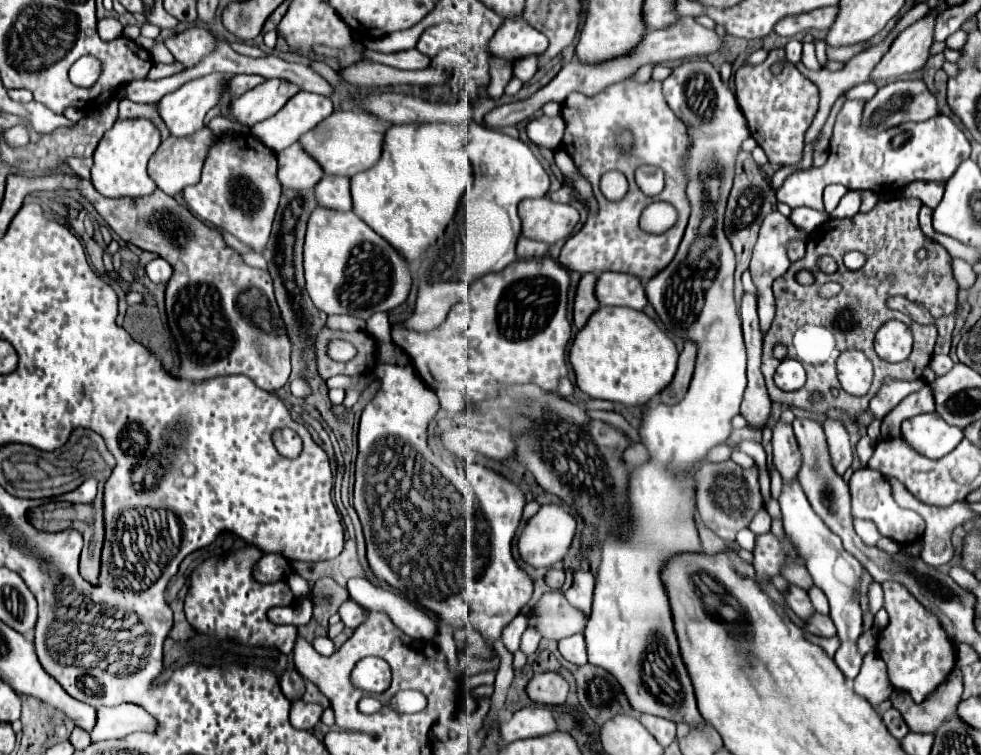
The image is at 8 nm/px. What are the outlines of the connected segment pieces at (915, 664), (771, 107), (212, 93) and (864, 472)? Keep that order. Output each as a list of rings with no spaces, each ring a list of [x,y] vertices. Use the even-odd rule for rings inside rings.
[[[884,581],[882,589],[884,609],[890,615],[890,623],[878,637],[878,655],[888,665],[890,683],[896,689],[910,693],[916,703],[922,703],[942,681],[946,681],[954,669],[954,645],[946,637],[938,617],[926,611],[904,585],[898,585],[896,581]]]
[[[772,49],[766,57],[766,61],[758,63],[758,65],[750,65],[744,63],[736,75],[736,99],[738,105],[748,121],[748,129],[752,133],[752,137],[756,139],[756,143],[764,149],[764,153],[768,155],[768,161],[772,165],[798,165],[802,161],[804,155],[804,135],[806,129],[810,127],[816,111],[818,111],[818,87],[806,79],[790,61],[786,61],[786,51],[784,49]],[[776,63],[782,63],[782,71],[780,73],[772,73],[772,67]]]
[[[212,73],[212,75],[206,75],[206,77],[200,77],[200,79],[194,79],[194,81],[188,81],[184,83],[180,89],[176,89],[174,93],[168,93],[164,95],[158,103],[156,103],[156,109],[162,117],[162,121],[166,123],[170,135],[174,137],[190,137],[194,135],[198,129],[204,129],[204,117],[208,113],[208,109],[216,107],[222,93],[224,93],[224,85],[226,81],[230,79],[230,75],[222,75],[222,73]]]
[[[868,467],[854,471],[854,475],[850,479],[850,495],[852,495],[852,517],[862,517],[862,519],[874,521],[878,531],[884,537],[890,537],[890,539],[898,541],[900,545],[910,545],[910,543],[916,543],[918,539],[922,539],[922,535],[924,535],[922,517],[912,509],[902,509],[894,501],[892,487],[882,473],[872,471]]]

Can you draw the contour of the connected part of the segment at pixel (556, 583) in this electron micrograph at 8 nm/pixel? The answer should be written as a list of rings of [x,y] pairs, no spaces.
[[[554,567],[546,573],[546,583],[550,589],[560,589],[562,583],[564,583],[564,569],[560,567]]]

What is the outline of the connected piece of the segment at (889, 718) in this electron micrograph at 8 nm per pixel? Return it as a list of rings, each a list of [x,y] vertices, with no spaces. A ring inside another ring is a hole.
[[[892,707],[892,709],[888,709],[886,713],[882,713],[882,721],[886,723],[886,727],[888,727],[888,731],[896,737],[896,739],[902,739],[910,729],[908,729],[908,725],[906,725],[906,721],[902,719],[902,715]]]

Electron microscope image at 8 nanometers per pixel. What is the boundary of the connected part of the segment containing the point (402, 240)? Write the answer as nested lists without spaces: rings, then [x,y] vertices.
[[[448,123],[440,125],[392,125],[384,137],[384,151],[380,161],[350,179],[350,191],[354,201],[354,213],[374,229],[382,239],[386,239],[408,263],[418,263],[422,253],[436,243],[446,227],[454,221],[458,213],[460,199],[468,187],[474,183],[472,165],[462,147],[462,135]]]

